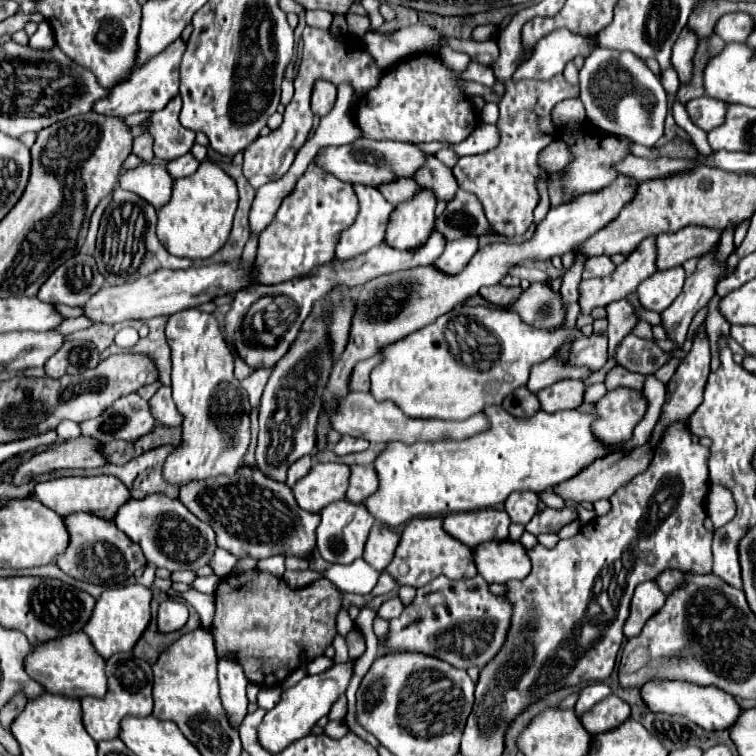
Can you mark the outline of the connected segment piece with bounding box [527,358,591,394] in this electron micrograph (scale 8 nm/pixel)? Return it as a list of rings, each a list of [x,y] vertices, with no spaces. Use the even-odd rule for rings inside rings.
[[[551,358],[551,360],[545,360],[545,362],[537,364],[537,366],[533,366],[527,388],[535,394],[541,388],[547,388],[547,386],[555,384],[561,378],[579,378],[581,380],[581,378],[585,378],[589,374],[591,374],[591,370],[587,370],[587,368],[567,366],[567,364],[559,362],[557,358]]]

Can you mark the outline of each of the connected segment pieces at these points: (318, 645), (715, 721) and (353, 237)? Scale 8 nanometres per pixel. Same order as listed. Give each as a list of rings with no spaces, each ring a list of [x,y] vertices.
[[[247,570],[219,582],[215,604],[217,614],[213,620],[213,636],[217,652],[235,652],[251,682],[277,686],[297,668],[301,650],[313,660],[331,646],[337,632],[335,616],[341,608],[341,596],[327,578],[319,578],[305,588],[293,590],[283,578],[259,570]]]
[[[649,682],[643,686],[641,696],[645,704],[651,708],[651,712],[665,712],[665,714],[677,714],[687,716],[691,722],[699,724],[707,730],[729,730],[741,714],[741,706],[735,702],[735,698],[715,686],[697,686],[689,682]]]
[[[353,184],[353,190],[359,198],[359,216],[355,218],[355,224],[351,224],[351,228],[345,228],[341,232],[339,244],[335,246],[337,260],[347,260],[381,244],[389,214],[393,212],[393,206],[381,196],[377,188]]]

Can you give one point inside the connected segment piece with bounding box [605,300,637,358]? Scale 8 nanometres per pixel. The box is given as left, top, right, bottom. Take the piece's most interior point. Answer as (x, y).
(620, 316)

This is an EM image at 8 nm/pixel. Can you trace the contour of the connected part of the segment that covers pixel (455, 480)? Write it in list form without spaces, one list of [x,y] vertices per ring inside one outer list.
[[[501,406],[483,408],[491,428],[471,436],[471,440],[435,440],[431,444],[385,444],[385,450],[373,460],[373,468],[379,478],[379,488],[367,496],[361,504],[369,508],[371,516],[385,526],[401,526],[417,516],[447,516],[453,512],[469,512],[489,506],[499,506],[515,490],[549,490],[563,480],[579,474],[597,458],[607,456],[615,448],[603,446],[591,432],[595,416],[575,410],[563,412],[535,412],[527,418],[515,418]]]

